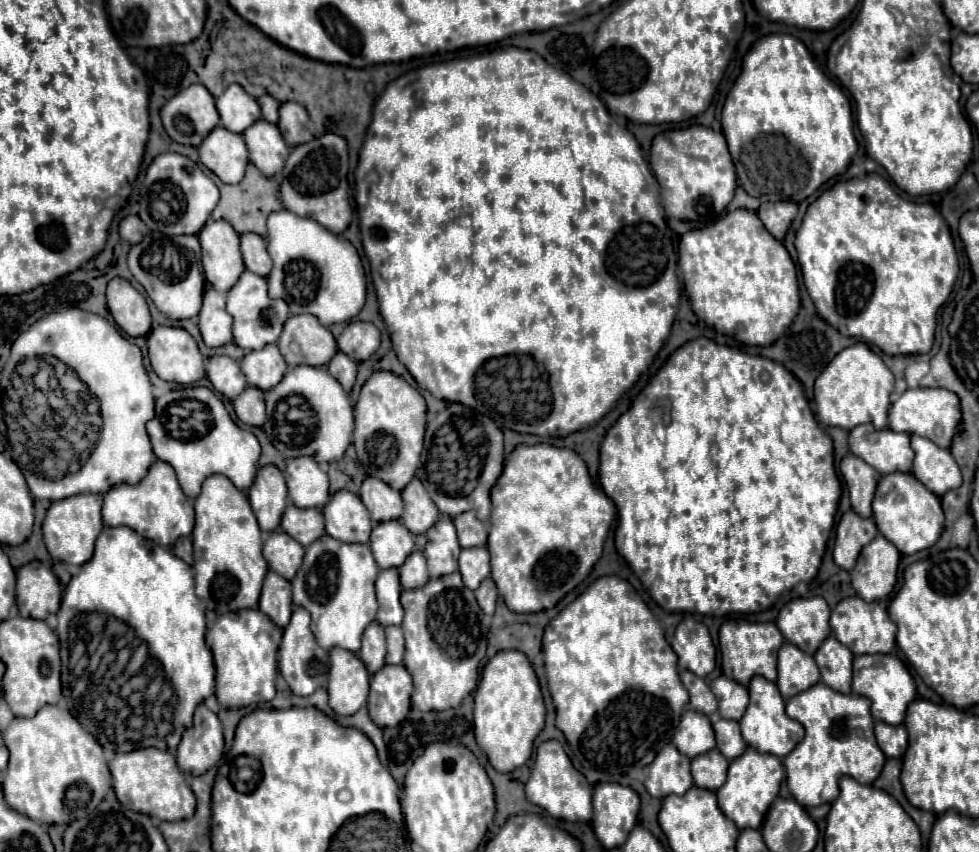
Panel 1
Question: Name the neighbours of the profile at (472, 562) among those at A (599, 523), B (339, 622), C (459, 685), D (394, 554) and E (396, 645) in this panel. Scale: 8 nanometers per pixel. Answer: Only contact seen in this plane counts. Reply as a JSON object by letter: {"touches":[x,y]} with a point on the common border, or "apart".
{"A":{"touches":[489,560]},"B":"apart","C":{"touches":[463,583]},"D":"apart","E":"apart"}

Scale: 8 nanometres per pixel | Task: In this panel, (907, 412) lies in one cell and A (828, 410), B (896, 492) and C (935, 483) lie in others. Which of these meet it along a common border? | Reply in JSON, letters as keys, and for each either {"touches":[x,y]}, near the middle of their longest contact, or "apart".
{"A":{"touches":[887,415]},"B":"apart","C":{"touches":[931,440]}}

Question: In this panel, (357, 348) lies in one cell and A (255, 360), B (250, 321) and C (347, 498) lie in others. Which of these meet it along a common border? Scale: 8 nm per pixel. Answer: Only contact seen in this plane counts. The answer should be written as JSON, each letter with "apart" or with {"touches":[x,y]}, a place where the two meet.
{"A":"apart","B":"apart","C":"apart"}

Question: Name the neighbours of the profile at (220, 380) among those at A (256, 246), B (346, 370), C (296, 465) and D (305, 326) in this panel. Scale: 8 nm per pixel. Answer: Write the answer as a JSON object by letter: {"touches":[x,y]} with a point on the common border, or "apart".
{"A":"apart","B":"apart","C":"apart","D":"apart"}

